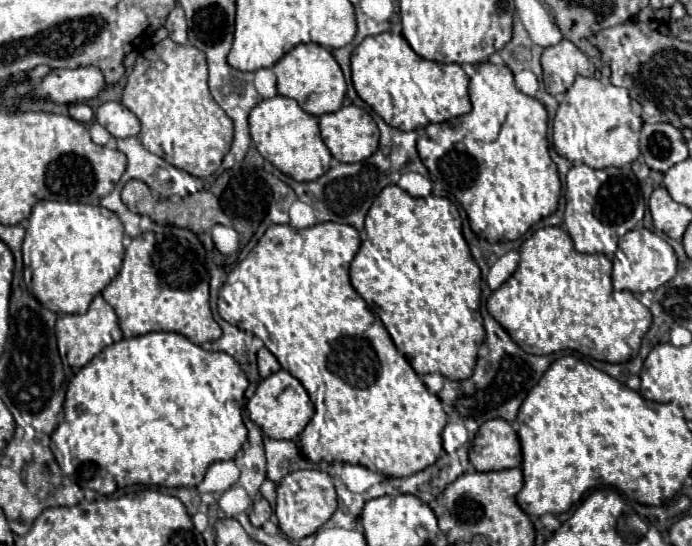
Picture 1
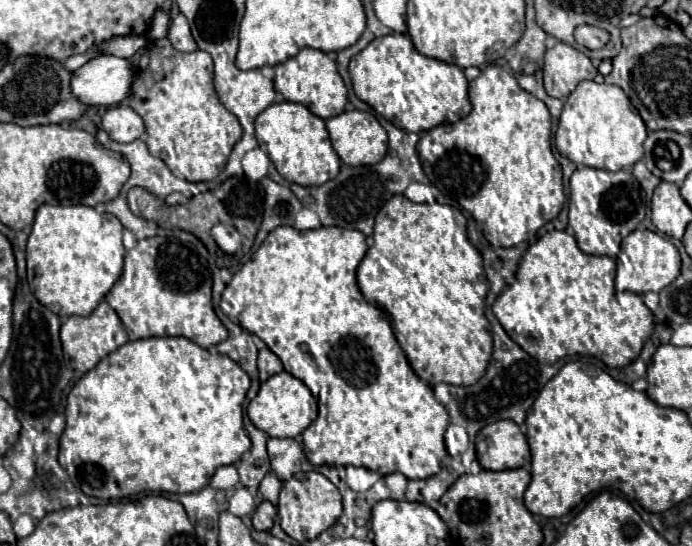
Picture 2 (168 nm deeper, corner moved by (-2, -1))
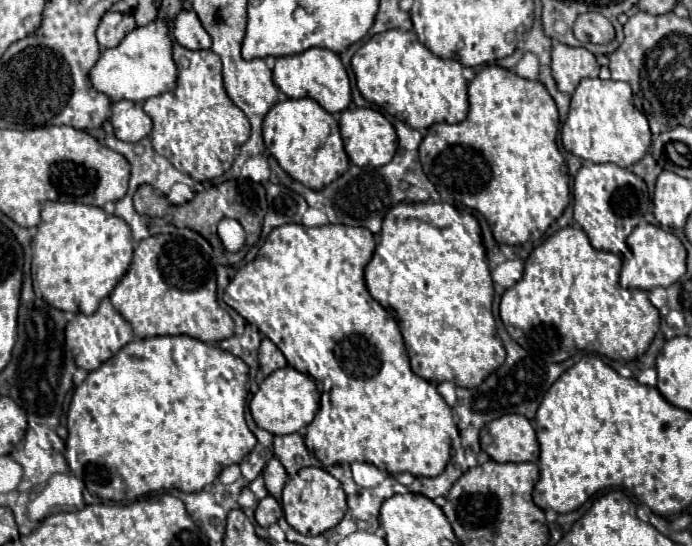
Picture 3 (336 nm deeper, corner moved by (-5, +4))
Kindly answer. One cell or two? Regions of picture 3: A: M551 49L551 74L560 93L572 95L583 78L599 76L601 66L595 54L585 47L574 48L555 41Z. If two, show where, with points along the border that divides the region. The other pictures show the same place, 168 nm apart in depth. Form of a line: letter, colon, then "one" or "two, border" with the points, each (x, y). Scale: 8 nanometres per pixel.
A: one

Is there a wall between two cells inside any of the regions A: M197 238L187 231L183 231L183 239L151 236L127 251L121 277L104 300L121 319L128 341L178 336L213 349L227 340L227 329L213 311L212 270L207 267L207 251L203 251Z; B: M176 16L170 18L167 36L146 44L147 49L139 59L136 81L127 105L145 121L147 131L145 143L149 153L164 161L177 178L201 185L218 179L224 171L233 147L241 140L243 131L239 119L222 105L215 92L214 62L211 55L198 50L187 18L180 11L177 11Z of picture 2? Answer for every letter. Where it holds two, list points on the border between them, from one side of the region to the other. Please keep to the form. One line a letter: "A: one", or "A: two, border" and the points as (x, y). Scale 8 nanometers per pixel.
A: one
B: two, border (167, 36), (168, 40), (178, 50), (198, 50)

